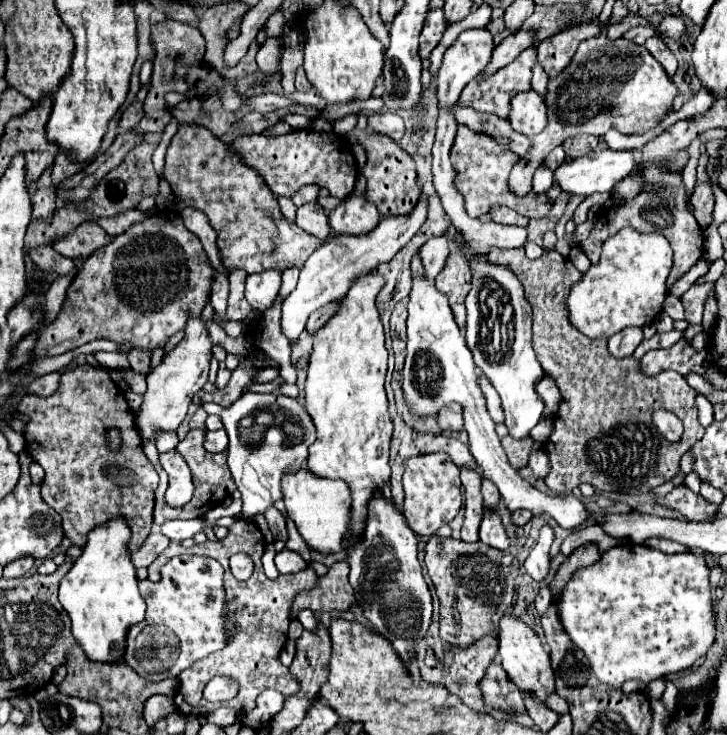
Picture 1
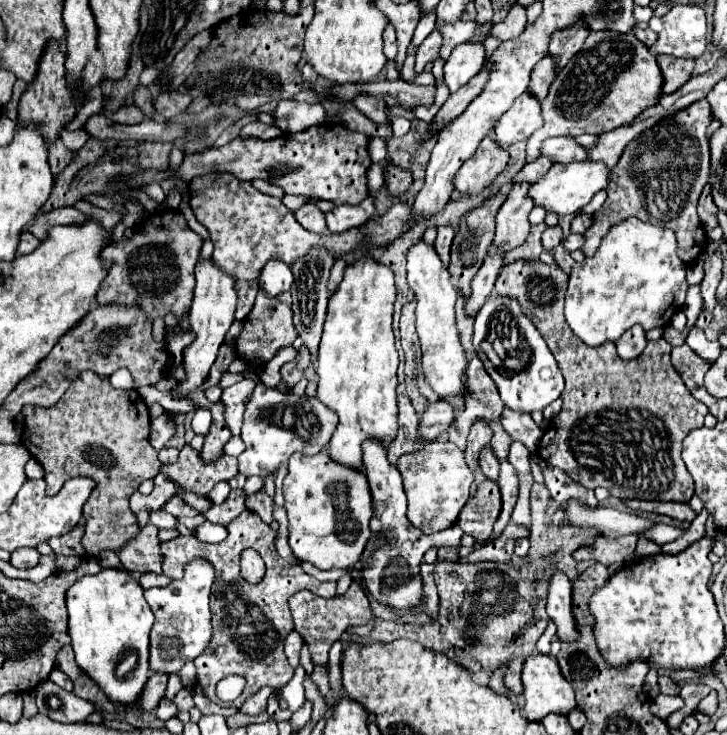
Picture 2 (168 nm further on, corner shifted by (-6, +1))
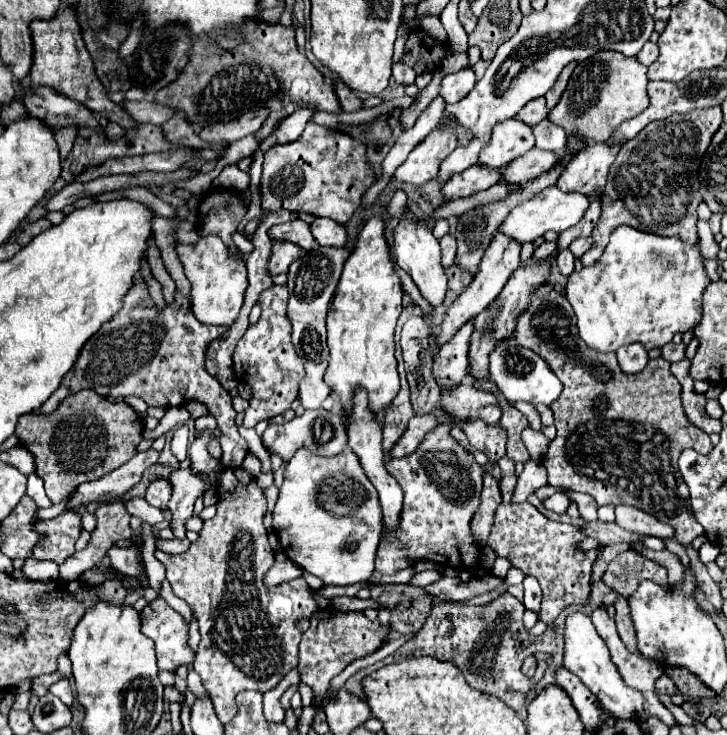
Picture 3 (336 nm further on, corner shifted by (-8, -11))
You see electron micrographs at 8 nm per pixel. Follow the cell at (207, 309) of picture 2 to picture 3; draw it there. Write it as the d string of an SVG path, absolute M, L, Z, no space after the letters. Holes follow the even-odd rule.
M218 236L200 238L196 246L178 244L176 252L184 266L186 278L192 282L192 314L196 320L208 326L232 326L244 304L244 290L248 286L246 264L230 256Z

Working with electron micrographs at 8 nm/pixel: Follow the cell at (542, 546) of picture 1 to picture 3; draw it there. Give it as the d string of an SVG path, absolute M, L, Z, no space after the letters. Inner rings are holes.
M582 612L568 614L568 618L566 618L566 628L564 628L564 666L572 674L576 674L592 694L598 696L602 706L608 712L612 712L612 716L616 716L616 718L638 718L642 714L642 702L644 702L642 694L624 684L618 668L610 660L608 646L604 644L604 640L596 632L590 616L586 616Z

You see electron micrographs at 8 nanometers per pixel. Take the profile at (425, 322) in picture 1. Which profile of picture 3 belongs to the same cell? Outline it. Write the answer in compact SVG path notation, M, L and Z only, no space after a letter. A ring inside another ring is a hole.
M404 214L400 226L394 232L394 238L396 238L396 260L398 260L398 266L412 276L412 280L418 286L420 294L434 308L442 306L446 290L448 290L448 278L446 278L444 268L440 264L440 244L432 236L432 230L426 228L426 226L418 226L414 218L410 218L410 216Z

